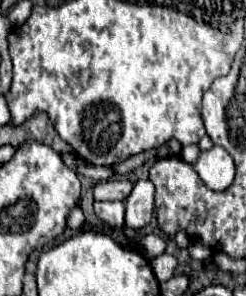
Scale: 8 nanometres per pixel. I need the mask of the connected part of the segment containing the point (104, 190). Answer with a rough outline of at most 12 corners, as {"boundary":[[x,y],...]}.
{"boundary":[[129,179],[99,181],[95,199],[125,201],[133,183]]}

